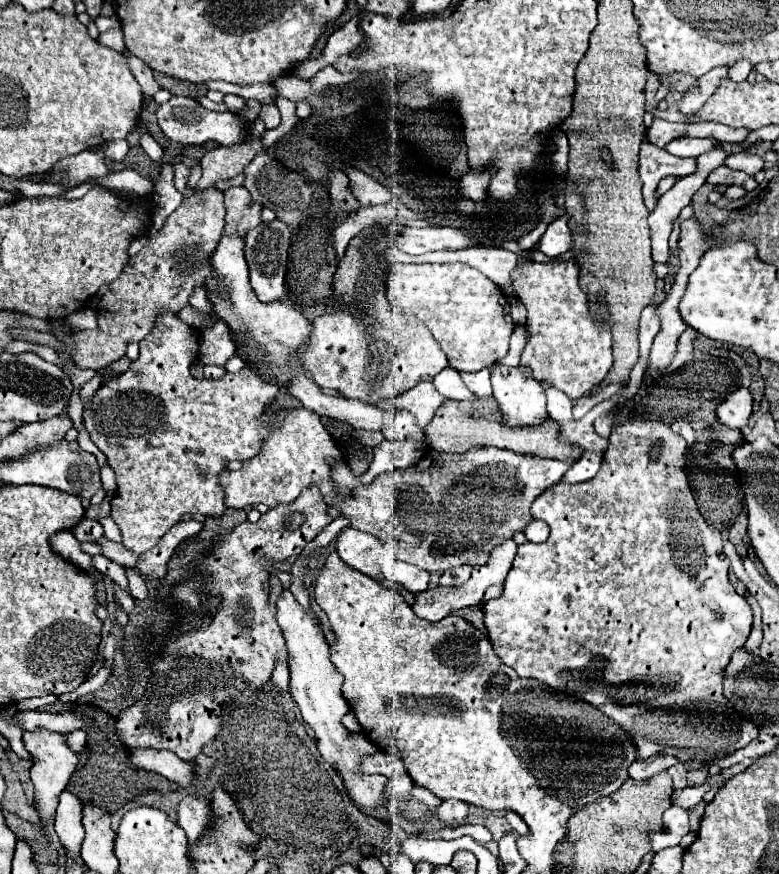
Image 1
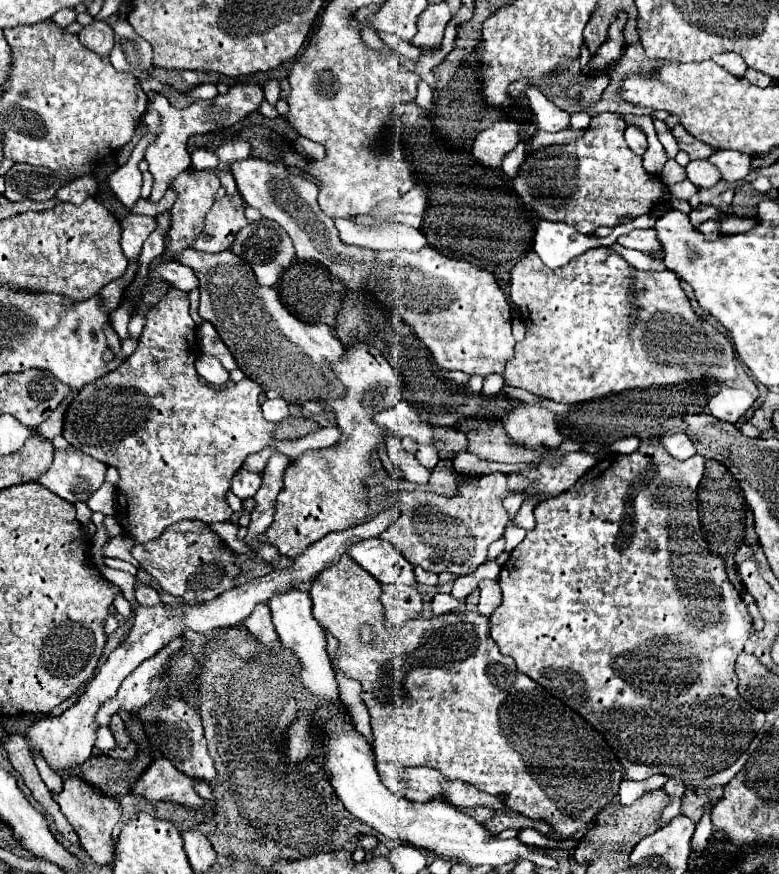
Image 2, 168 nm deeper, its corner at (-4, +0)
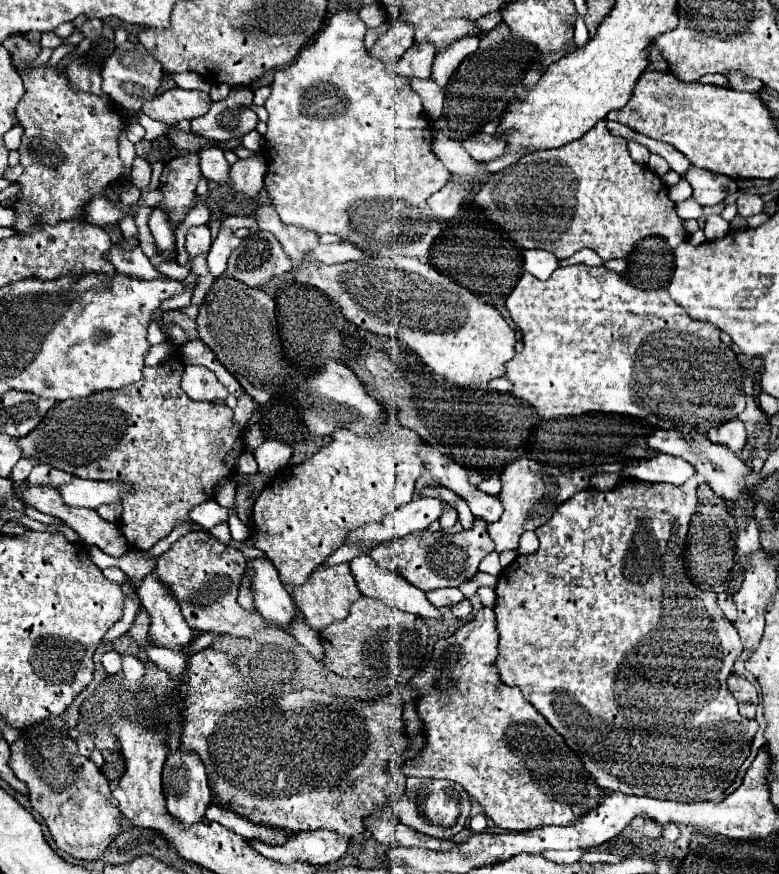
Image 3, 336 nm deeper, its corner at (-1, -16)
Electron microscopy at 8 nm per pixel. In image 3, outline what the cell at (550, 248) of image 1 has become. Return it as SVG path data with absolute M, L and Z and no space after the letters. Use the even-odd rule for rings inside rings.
M523 250L523 268L539 280L547 280L557 268L557 258L547 250Z

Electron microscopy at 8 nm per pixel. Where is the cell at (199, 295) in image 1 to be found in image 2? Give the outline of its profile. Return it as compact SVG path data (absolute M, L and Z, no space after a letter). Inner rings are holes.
M178 262L152 264L152 274L162 280L170 280L170 284L182 292L190 292L190 290L198 288L198 278L196 278L194 270L190 266L178 264Z

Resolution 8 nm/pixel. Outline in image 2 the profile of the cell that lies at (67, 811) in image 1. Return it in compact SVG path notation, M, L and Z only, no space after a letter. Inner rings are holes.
M34 756L34 762L36 762L36 768L38 768L38 772L40 772L42 780L46 782L48 790L50 790L52 794L58 794L58 792L62 792L62 784L64 784L62 776L60 776L60 774L56 774L56 772L52 772L52 770L48 768L48 764L44 762L44 758L40 758L40 756Z

